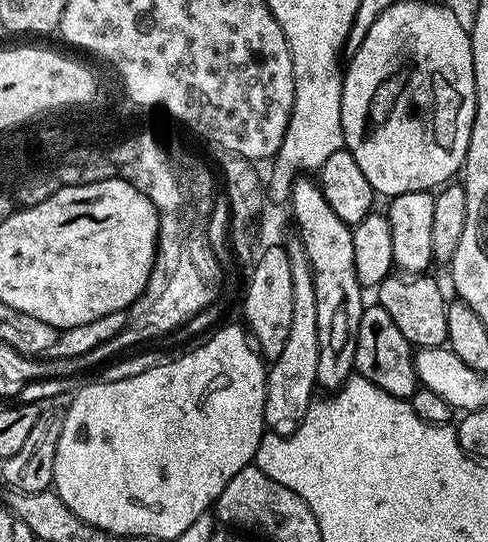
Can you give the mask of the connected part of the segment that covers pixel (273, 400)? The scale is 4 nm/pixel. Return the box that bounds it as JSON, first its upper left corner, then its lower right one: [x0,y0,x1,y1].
[264,238,320,436]

